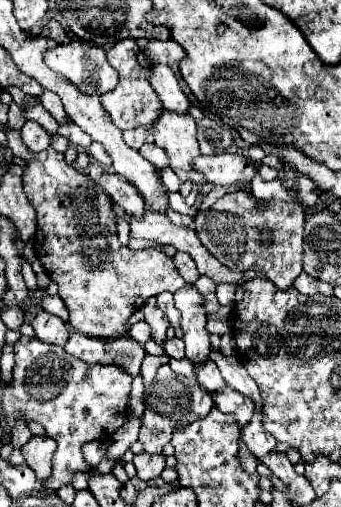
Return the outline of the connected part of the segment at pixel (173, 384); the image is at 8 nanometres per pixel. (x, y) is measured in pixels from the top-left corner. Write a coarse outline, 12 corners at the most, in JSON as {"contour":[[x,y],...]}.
{"contour":[[157,370],[145,394],[139,442],[159,454],[175,428],[215,406],[201,386]]}

